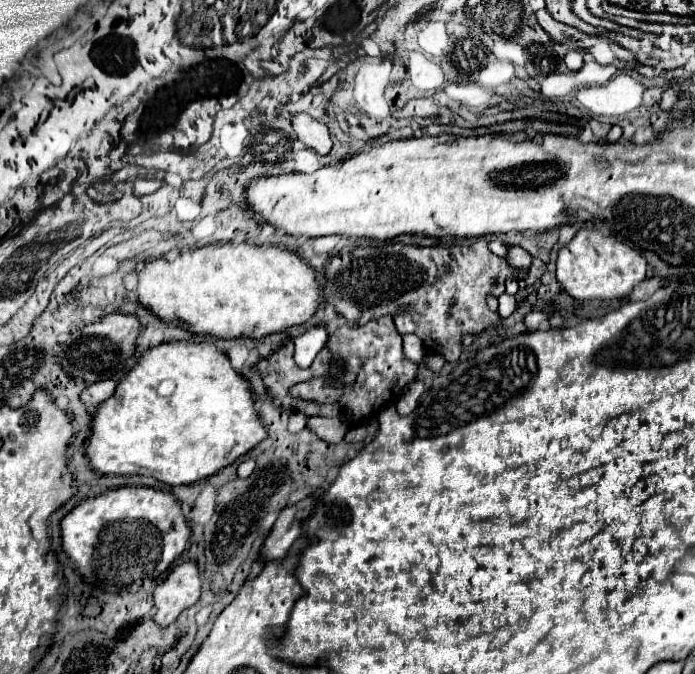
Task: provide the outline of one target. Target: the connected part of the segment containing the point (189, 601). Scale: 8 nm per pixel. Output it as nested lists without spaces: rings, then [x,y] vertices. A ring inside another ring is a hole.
[[[184,561],[154,589],[154,621],[168,627],[176,617],[200,599],[200,575],[194,561]]]

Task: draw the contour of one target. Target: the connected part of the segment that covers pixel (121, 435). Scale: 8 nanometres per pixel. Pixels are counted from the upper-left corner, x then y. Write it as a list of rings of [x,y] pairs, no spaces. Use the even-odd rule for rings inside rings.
[[[212,341],[162,343],[158,347],[148,349],[142,355],[142,359],[138,361],[138,365],[118,383],[118,389],[116,389],[114,397],[110,397],[108,401],[104,401],[98,407],[98,411],[96,411],[94,419],[92,419],[92,437],[88,437],[88,461],[102,475],[146,475],[146,477],[154,477],[154,479],[158,479],[158,481],[162,481],[166,485],[190,485],[190,483],[208,479],[214,473],[218,473],[220,469],[232,465],[238,457],[246,455],[262,439],[266,439],[266,427],[260,423],[260,417],[258,417],[258,411],[254,407],[252,397],[254,397],[254,393],[252,393],[252,387],[250,387],[248,379],[244,379],[242,375],[238,375],[232,369],[228,355],[224,351],[220,351]]]

